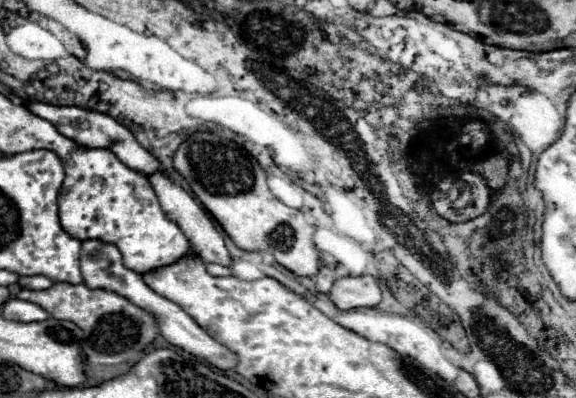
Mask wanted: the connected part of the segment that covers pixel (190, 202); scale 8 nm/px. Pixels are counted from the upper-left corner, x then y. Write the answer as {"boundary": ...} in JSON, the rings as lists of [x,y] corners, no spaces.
{"boundary":[[[152,173],[152,175],[148,175],[148,181],[150,181],[150,185],[154,185],[154,193],[156,193],[156,197],[158,197],[158,201],[160,201],[160,205],[162,205],[164,213],[182,229],[182,233],[184,233],[186,239],[190,241],[192,253],[198,255],[200,259],[204,259],[206,263],[220,263],[220,265],[228,265],[228,267],[230,267],[230,265],[232,265],[232,259],[230,259],[230,255],[228,255],[228,251],[226,251],[224,239],[222,239],[222,235],[216,231],[212,219],[210,219],[210,217],[204,213],[204,209],[196,203],[196,199],[194,199],[190,193],[186,193],[178,183],[174,183],[174,181],[170,181],[168,177],[164,177],[162,173]]]}

